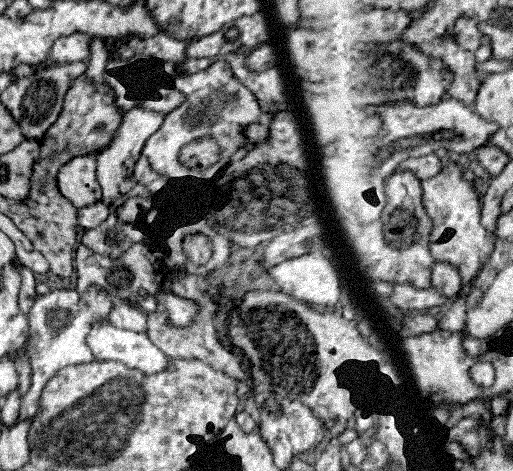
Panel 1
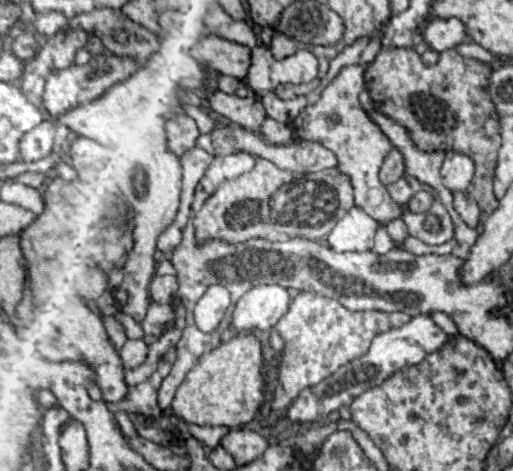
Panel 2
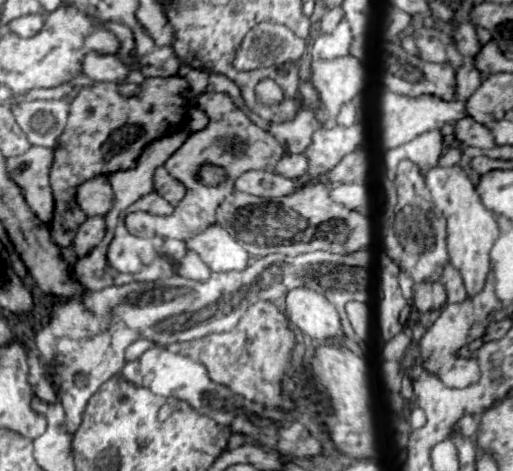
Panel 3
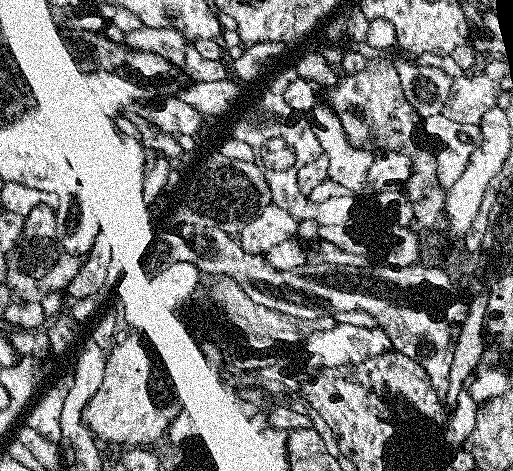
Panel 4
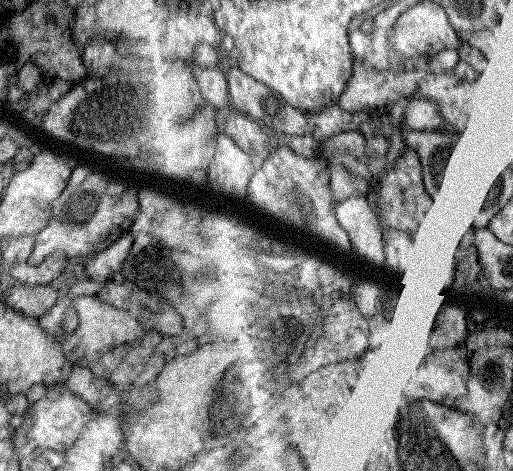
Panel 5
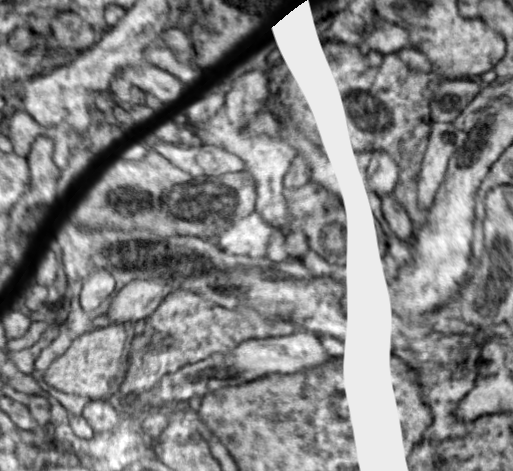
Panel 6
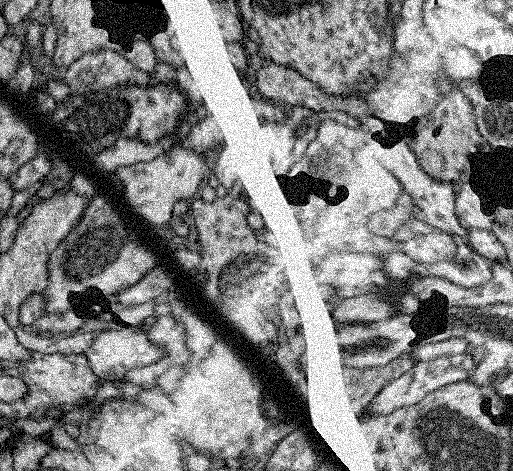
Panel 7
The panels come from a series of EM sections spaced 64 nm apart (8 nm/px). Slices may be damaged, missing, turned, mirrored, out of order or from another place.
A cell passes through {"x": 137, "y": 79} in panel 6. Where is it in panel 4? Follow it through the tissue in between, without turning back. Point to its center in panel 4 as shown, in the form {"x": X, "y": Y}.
{"x": 211, "y": 99}

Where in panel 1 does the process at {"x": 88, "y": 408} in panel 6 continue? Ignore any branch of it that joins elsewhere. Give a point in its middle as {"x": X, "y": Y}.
{"x": 328, "y": 467}

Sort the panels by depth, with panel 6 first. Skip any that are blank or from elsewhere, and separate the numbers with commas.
6, 2, 3, 4, 7, 1, 5

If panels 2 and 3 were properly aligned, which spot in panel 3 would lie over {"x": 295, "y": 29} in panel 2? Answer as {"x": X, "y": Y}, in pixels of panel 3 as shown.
{"x": 275, "y": 50}

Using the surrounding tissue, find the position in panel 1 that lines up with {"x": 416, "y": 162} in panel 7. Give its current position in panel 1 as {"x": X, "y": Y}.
{"x": 127, "y": 132}

